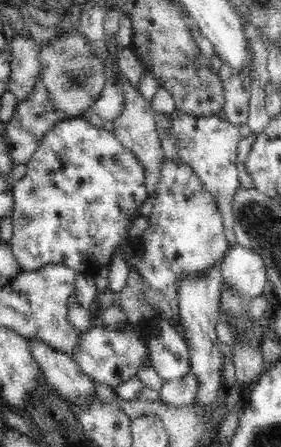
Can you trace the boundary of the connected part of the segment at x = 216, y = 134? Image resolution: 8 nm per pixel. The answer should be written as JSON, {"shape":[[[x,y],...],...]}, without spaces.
{"shape":[[[177,110],[170,118],[177,137],[177,140],[174,140],[174,146],[178,150],[178,156],[193,168],[203,181],[203,185],[207,187],[207,191],[215,197],[217,208],[223,217],[226,238],[233,248],[238,245],[234,232],[235,215],[232,212],[232,206],[235,190],[239,188],[237,148],[243,139],[239,134],[240,130],[226,120],[224,112],[219,112],[217,116],[196,118]]]}

